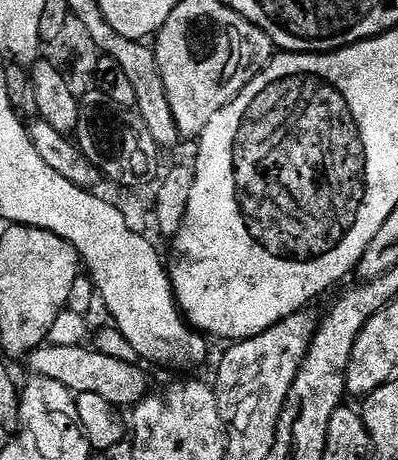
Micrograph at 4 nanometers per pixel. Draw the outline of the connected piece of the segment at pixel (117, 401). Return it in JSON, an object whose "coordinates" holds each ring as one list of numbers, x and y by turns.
{"coordinates":[[41,345,27,356,26,363,33,376,58,381,66,385,66,389,75,396,82,393,98,393,102,401,111,403,117,409,135,408,150,391,148,375,143,371,143,366,118,357,106,357,106,353,88,345]]}

